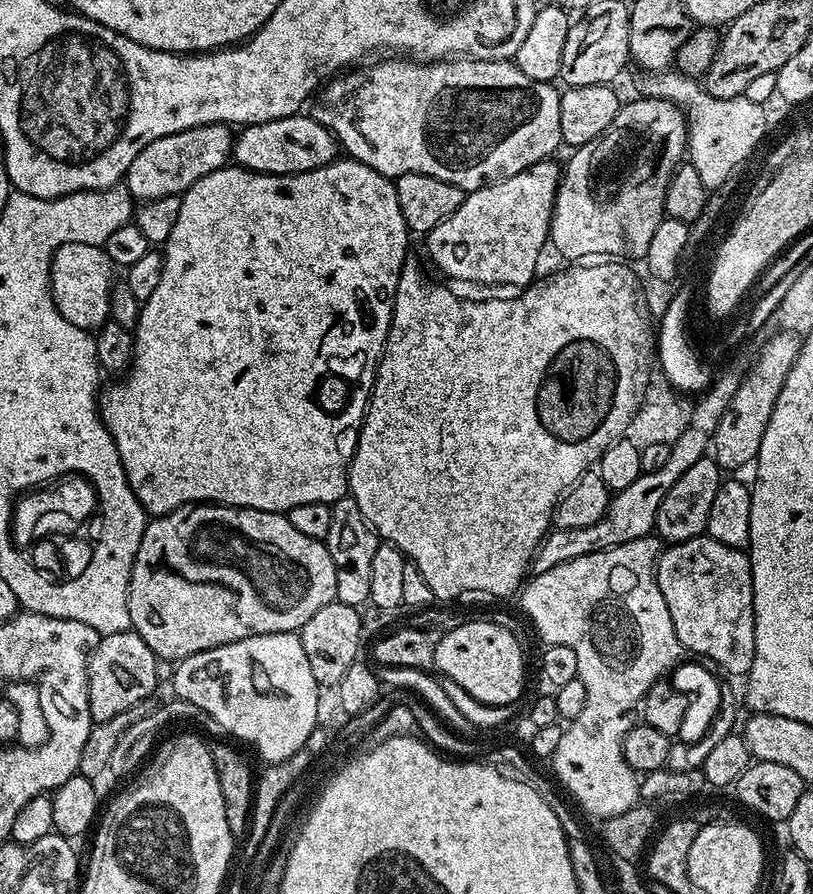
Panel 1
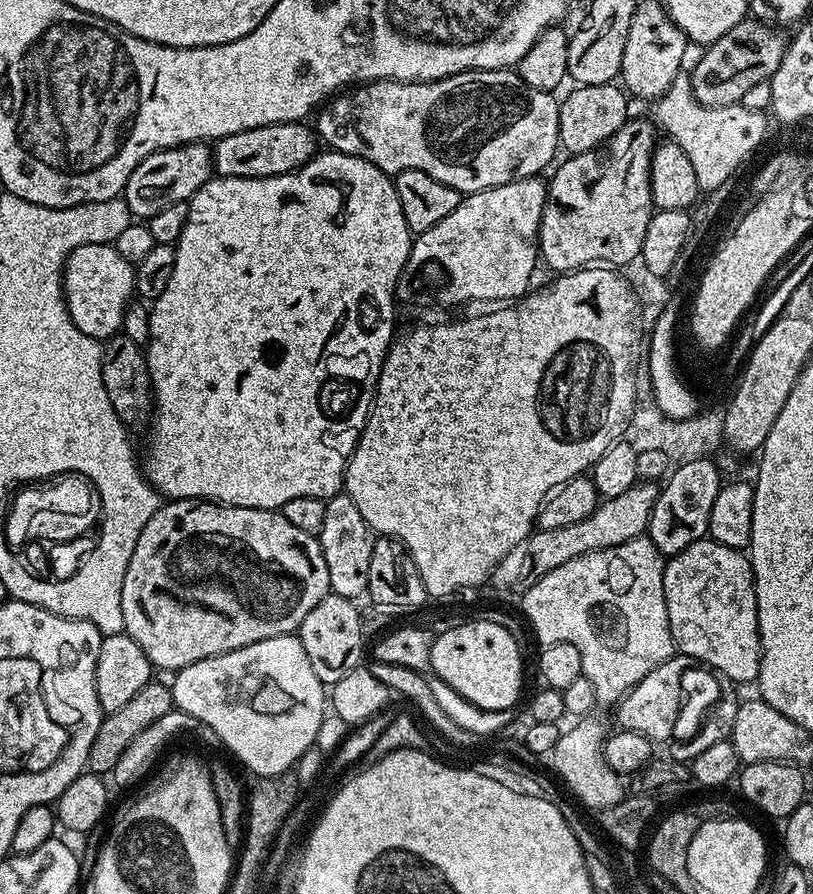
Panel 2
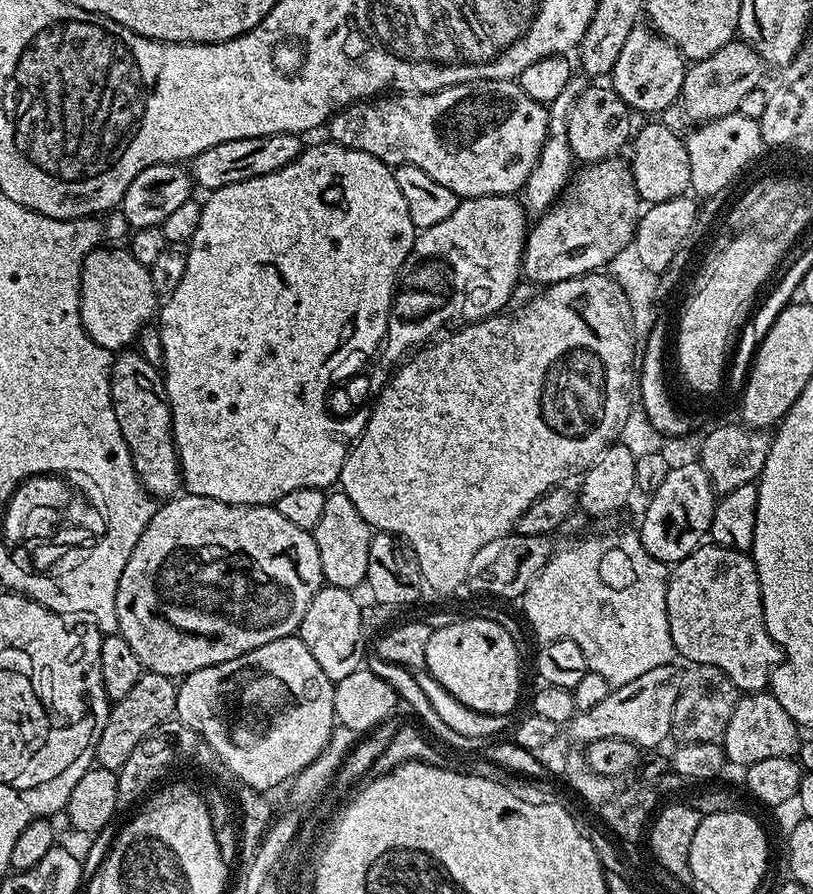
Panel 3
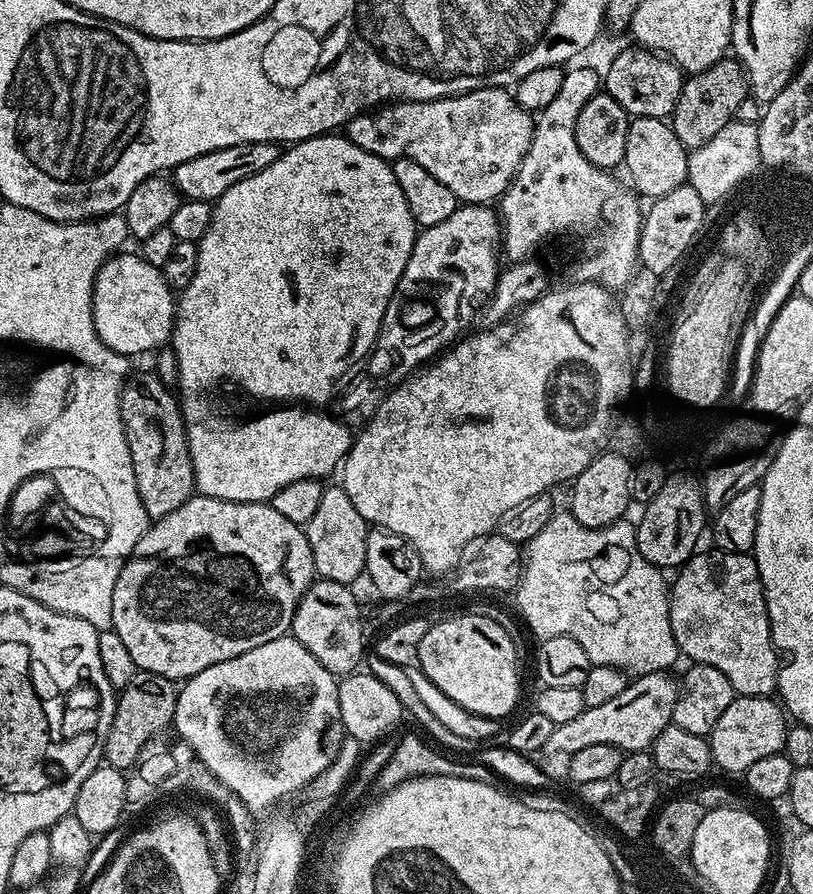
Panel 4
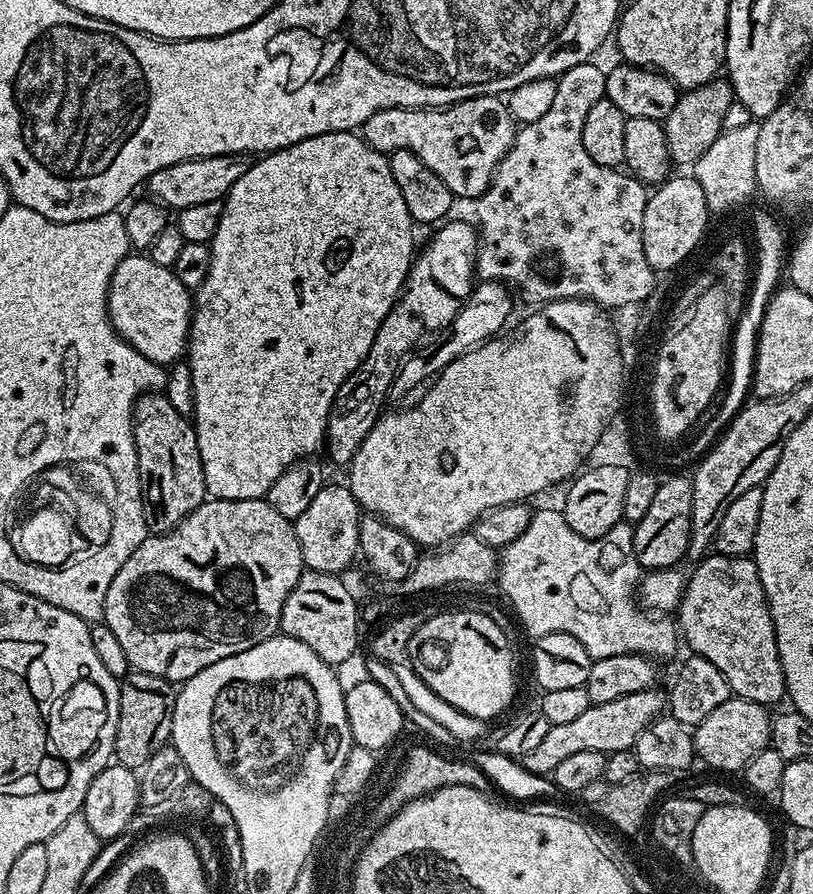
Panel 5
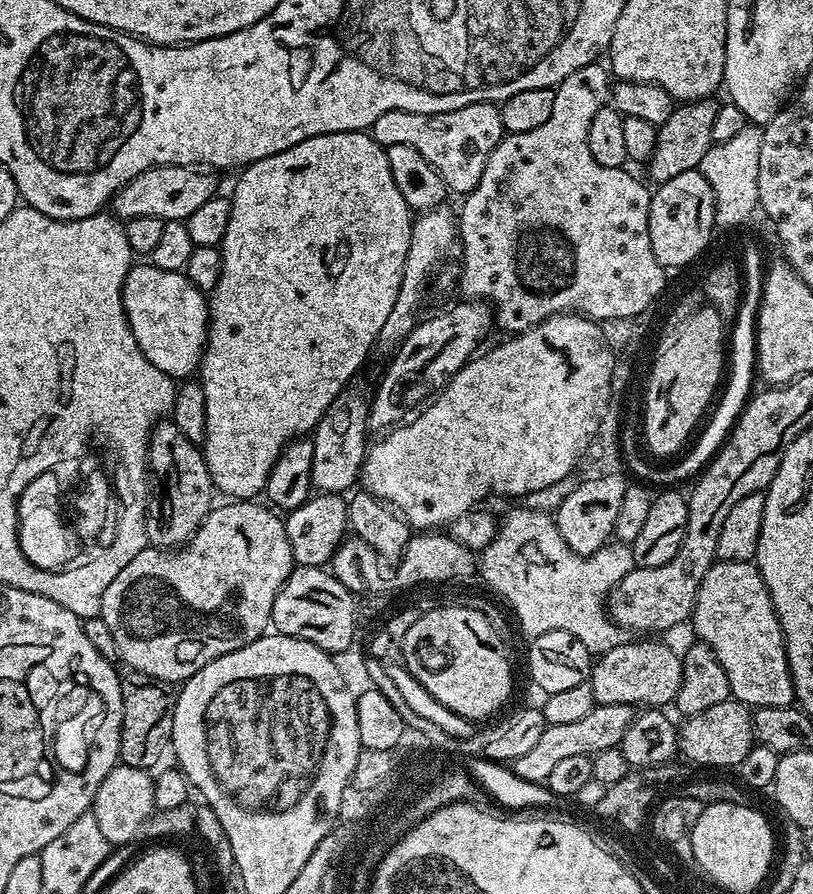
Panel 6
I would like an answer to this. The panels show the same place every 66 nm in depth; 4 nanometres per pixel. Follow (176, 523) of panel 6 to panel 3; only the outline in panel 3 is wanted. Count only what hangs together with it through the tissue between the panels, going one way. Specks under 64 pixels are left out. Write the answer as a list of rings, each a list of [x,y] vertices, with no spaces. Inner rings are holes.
[[[124,350],[119,353],[113,359],[112,362],[112,377],[110,378],[110,398],[112,399],[112,405],[114,406],[114,418],[118,418],[118,430],[122,430],[122,438],[126,442],[126,446],[130,450],[132,455],[132,461],[134,462],[134,470],[138,474],[138,478],[142,482],[142,486],[152,495],[153,498],[171,498],[181,491],[182,481],[180,478],[180,459],[176,453],[176,443],[172,437],[172,411],[168,405],[168,395],[164,389],[164,378],[161,369],[155,368],[146,362],[146,358],[143,354],[137,350]]]

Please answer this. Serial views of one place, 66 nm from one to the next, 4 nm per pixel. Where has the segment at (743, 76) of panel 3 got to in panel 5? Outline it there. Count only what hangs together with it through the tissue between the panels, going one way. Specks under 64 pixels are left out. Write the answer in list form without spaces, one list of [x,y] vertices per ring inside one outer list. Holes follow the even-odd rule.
[[[717,78],[697,88],[681,91],[674,110],[670,110],[670,114],[662,122],[671,163],[676,166],[694,166],[698,158],[702,158],[702,154],[710,150],[710,142],[714,142],[714,138],[718,138],[724,131],[724,119],[731,108],[734,108],[734,97],[727,79]]]

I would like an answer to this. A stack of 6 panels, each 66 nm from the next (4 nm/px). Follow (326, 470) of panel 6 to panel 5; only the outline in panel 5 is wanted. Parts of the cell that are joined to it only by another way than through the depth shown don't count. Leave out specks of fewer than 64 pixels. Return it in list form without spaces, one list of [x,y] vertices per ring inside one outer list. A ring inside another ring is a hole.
[[[452,220],[441,223],[428,240],[424,249],[415,253],[412,267],[396,307],[386,314],[378,334],[362,362],[342,382],[328,415],[326,453],[336,464],[352,463],[358,446],[366,434],[376,425],[385,411],[384,399],[389,399],[396,371],[417,347],[416,343],[427,332],[443,333],[454,322],[461,303],[471,295],[476,275],[476,245],[478,232],[471,223]],[[449,223],[449,224],[448,224]],[[413,347],[413,348],[412,348]],[[412,348],[412,349],[411,349]]]

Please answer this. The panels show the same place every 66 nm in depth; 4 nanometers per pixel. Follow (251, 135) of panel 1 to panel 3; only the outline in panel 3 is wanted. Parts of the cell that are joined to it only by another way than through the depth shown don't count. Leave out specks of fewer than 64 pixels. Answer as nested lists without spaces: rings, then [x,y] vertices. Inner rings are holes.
[[[287,132],[218,142],[218,146],[210,146],[210,150],[202,150],[192,157],[190,161],[192,183],[197,189],[204,188],[203,191],[209,193],[222,186],[230,186],[234,182],[246,182],[262,174],[274,174],[274,170],[282,170],[282,166],[297,160],[302,151],[300,140],[301,137],[297,133]]]

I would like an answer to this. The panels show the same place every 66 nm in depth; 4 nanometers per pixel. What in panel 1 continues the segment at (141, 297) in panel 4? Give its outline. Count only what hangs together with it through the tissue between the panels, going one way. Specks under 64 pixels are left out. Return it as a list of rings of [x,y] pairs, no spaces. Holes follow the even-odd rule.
[[[70,242],[58,246],[52,256],[52,297],[66,322],[79,328],[99,330],[110,319],[110,294],[114,277],[114,265],[98,244]]]

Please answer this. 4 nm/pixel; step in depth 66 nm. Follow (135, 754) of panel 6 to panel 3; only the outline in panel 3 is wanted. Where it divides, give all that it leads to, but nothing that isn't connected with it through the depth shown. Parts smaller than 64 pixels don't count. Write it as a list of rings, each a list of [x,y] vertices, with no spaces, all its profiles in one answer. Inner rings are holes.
[[[147,670],[141,671],[138,682],[134,682],[134,687],[127,692],[126,698],[115,701],[109,707],[106,726],[102,726],[102,734],[96,743],[95,763],[99,767],[115,773],[119,772],[122,766],[126,766],[126,758],[130,758],[130,753],[138,746],[138,742],[142,742],[142,738],[150,735],[162,722],[173,719],[176,711],[177,687],[177,681],[173,677],[154,674]]]

